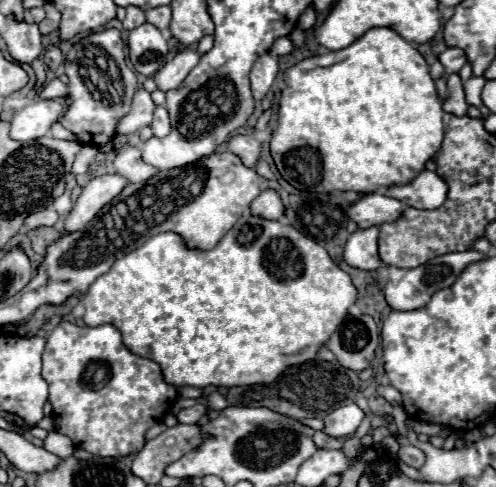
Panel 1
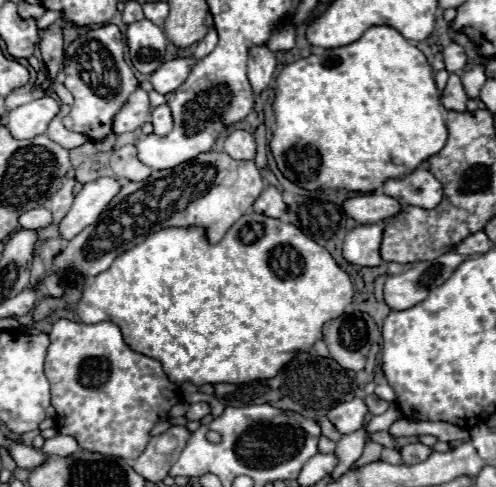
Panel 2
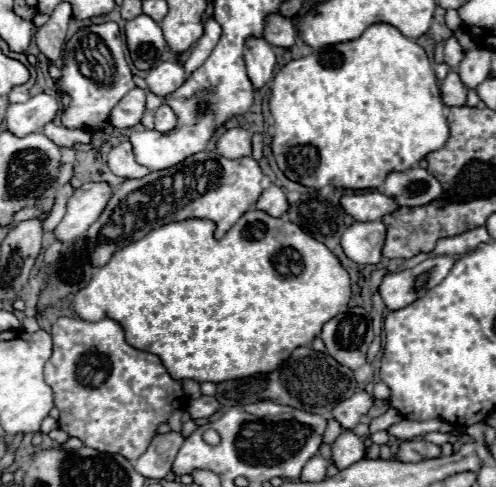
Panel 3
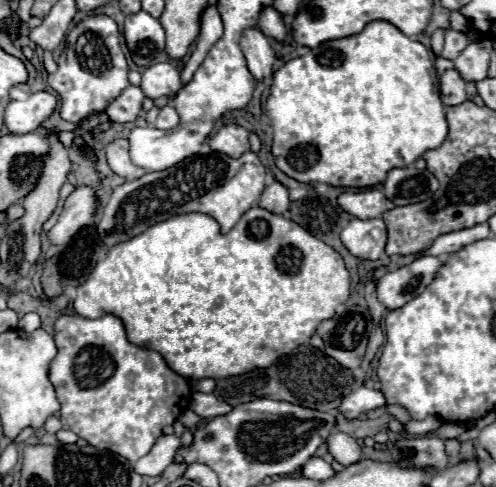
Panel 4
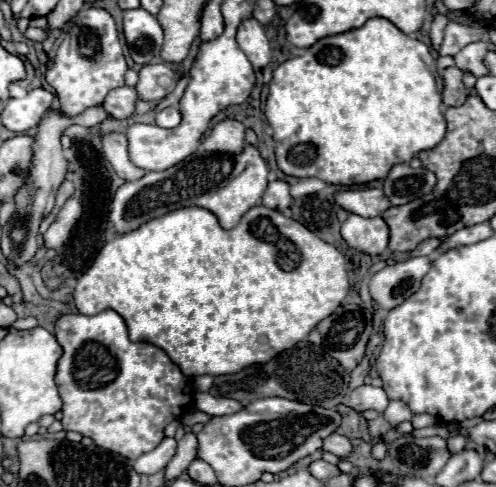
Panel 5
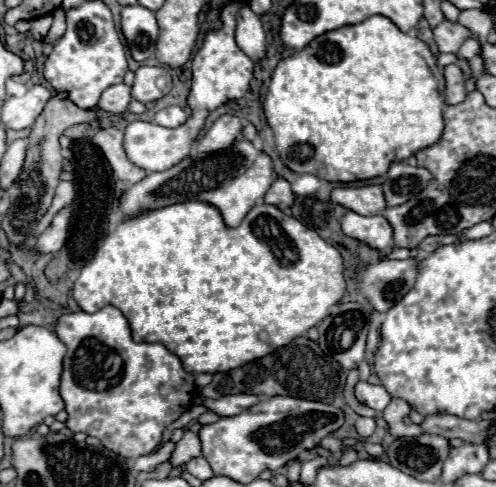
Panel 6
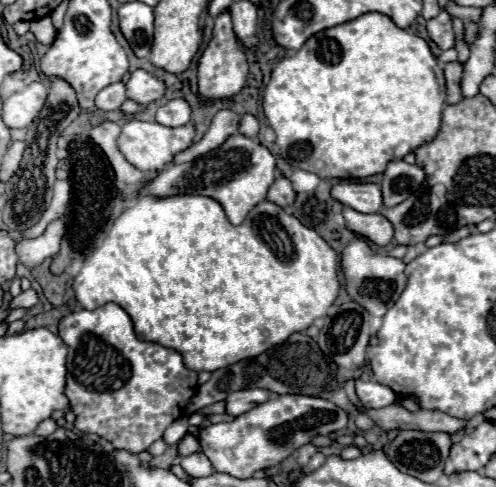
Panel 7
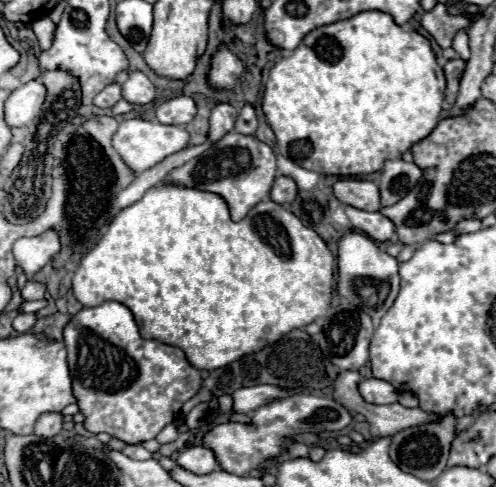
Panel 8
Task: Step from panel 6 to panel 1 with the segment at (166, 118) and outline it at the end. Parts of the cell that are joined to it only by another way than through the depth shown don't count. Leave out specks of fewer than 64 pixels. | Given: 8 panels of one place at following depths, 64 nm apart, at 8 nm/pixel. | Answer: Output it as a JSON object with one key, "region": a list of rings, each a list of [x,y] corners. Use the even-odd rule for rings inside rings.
{"region":[[[158,106],[158,108],[156,108],[154,120],[152,120],[150,128],[152,128],[152,132],[154,132],[156,138],[168,136],[168,132],[170,132],[170,120],[168,120],[168,112],[166,112],[164,106]]]}

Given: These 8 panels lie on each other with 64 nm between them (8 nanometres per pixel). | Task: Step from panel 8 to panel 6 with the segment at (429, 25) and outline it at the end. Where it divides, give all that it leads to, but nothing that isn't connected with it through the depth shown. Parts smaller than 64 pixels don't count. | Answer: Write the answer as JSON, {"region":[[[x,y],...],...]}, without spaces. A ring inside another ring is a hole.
{"region":[[[444,20],[438,28],[434,28],[434,40],[440,48],[442,54],[446,52],[458,52],[460,46],[468,40],[468,38],[478,38],[472,30],[468,30],[466,26],[458,24],[458,22],[450,22],[450,20]]]}

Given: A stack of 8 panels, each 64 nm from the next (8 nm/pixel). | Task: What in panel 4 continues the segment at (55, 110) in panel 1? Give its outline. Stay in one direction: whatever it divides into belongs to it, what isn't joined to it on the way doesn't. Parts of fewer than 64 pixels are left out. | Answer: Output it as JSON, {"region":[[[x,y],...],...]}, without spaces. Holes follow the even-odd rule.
{"region":[[[34,92],[22,102],[10,102],[4,112],[4,124],[12,134],[36,132],[48,120],[58,102],[50,92]]]}

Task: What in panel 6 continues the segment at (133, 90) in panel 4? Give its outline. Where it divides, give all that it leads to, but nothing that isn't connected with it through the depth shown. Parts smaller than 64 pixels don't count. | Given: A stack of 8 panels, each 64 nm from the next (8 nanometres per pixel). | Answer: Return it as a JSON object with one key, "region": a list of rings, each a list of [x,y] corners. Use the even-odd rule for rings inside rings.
{"region":[[[126,84],[110,86],[102,92],[102,98],[98,102],[98,108],[110,114],[124,114],[128,112],[128,104],[132,102],[132,90]]]}

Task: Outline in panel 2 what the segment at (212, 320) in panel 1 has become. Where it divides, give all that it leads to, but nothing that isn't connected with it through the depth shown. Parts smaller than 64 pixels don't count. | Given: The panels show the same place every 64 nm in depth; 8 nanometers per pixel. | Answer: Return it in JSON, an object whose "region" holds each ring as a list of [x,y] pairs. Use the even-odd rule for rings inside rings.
{"region":[[[252,212],[252,214],[244,214],[226,232],[226,236],[214,246],[206,242],[200,228],[166,228],[166,230],[150,234],[144,242],[134,246],[132,250],[120,254],[106,272],[98,274],[88,284],[86,296],[82,294],[82,298],[78,302],[78,314],[80,314],[80,320],[86,324],[98,324],[102,320],[110,320],[110,322],[118,324],[118,328],[124,334],[124,342],[134,352],[140,352],[140,354],[150,356],[154,360],[160,360],[168,380],[174,384],[182,384],[182,382],[190,382],[196,386],[248,384],[252,380],[270,380],[272,376],[276,376],[276,372],[284,364],[288,364],[288,360],[292,360],[292,356],[296,356],[296,352],[310,352],[314,342],[322,340],[324,324],[334,318],[340,318],[344,314],[344,308],[352,302],[352,296],[354,296],[354,288],[352,288],[350,276],[334,262],[334,258],[330,256],[330,252],[324,246],[316,244],[312,238],[302,234],[294,224],[284,224],[280,220]]]}

